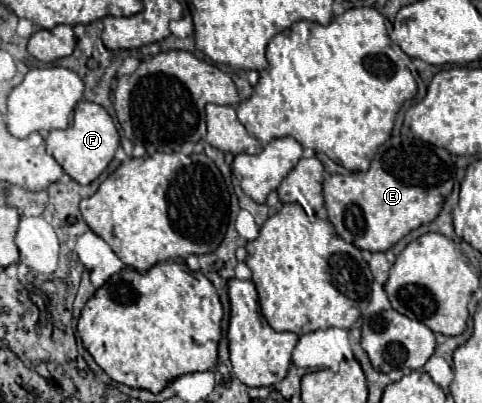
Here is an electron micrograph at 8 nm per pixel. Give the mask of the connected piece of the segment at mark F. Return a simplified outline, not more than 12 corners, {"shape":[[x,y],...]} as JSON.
{"shape":[[76,105],[48,153],[80,185],[114,159],[120,135],[104,107]]}

